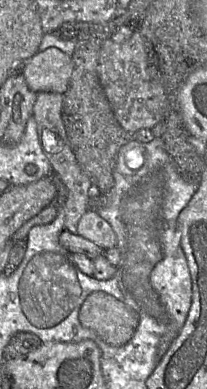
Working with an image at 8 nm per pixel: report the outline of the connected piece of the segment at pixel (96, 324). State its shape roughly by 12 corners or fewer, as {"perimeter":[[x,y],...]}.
{"perimeter":[[104,291],[86,297],[83,327],[114,347],[132,338],[133,309]]}

